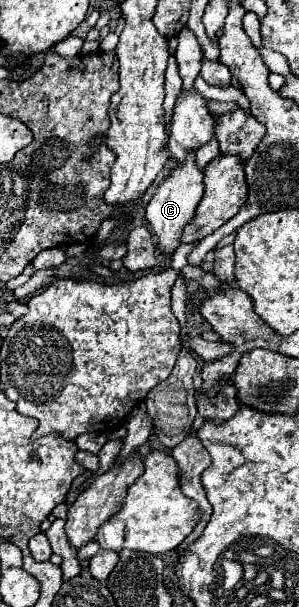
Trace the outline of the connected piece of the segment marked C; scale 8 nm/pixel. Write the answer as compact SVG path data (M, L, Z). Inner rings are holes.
M191 154L185 162L177 164L177 168L167 178L161 180L155 196L147 204L145 216L157 236L159 250L165 258L171 258L175 254L175 250L181 246L183 228L187 224L191 224L191 220L195 218L195 210L197 210L201 198L203 198L203 172L195 166L195 156Z

